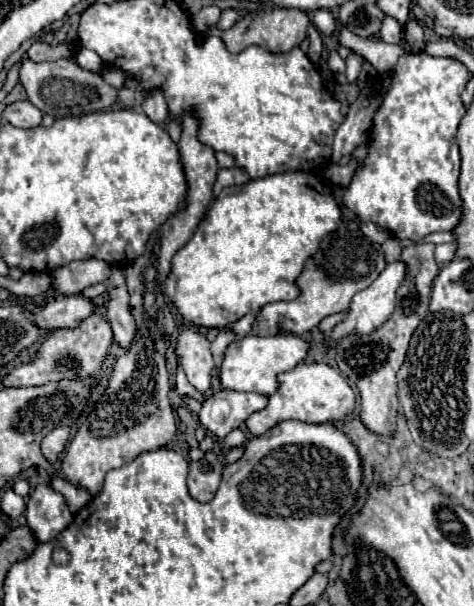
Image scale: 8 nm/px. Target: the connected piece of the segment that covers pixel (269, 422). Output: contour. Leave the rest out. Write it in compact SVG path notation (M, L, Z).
M301 363L291 371L279 373L277 381L279 381L279 387L275 393L271 393L267 397L269 399L267 407L251 413L245 421L249 433L255 437L263 435L271 427L275 427L281 421L287 421L287 419L297 419L303 423L325 423L325 421L343 419L347 413L351 413L355 409L353 389L349 387L345 377L337 369L333 369L325 363L311 363L311 365Z

